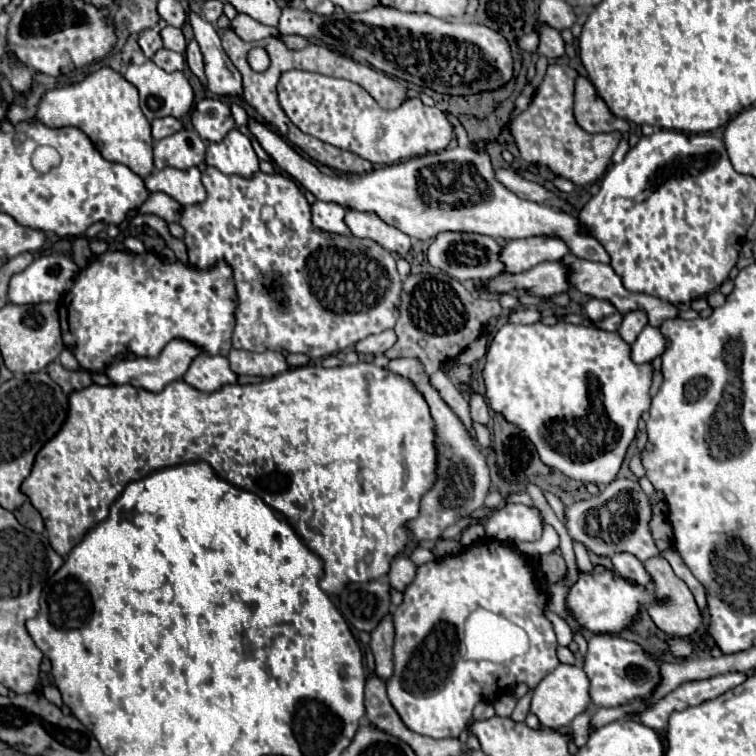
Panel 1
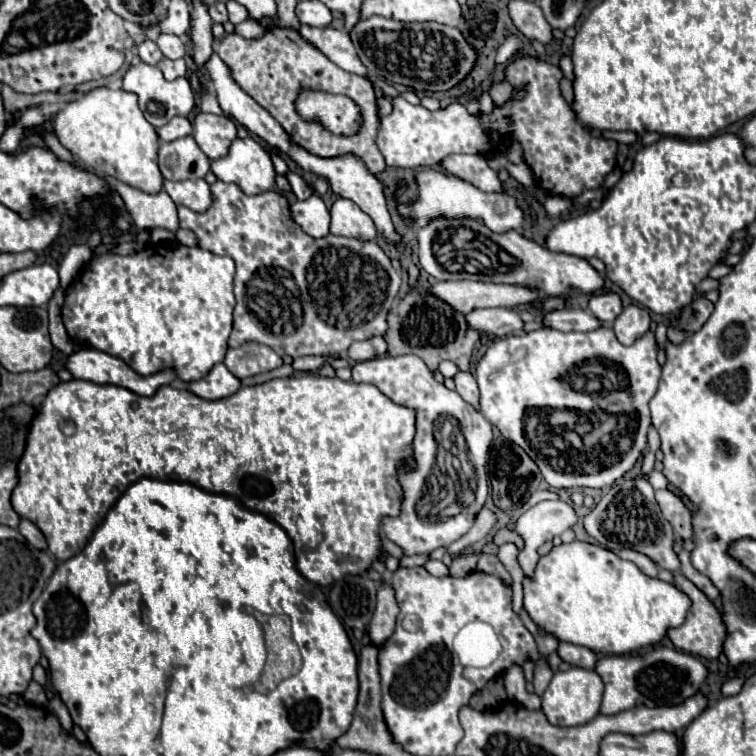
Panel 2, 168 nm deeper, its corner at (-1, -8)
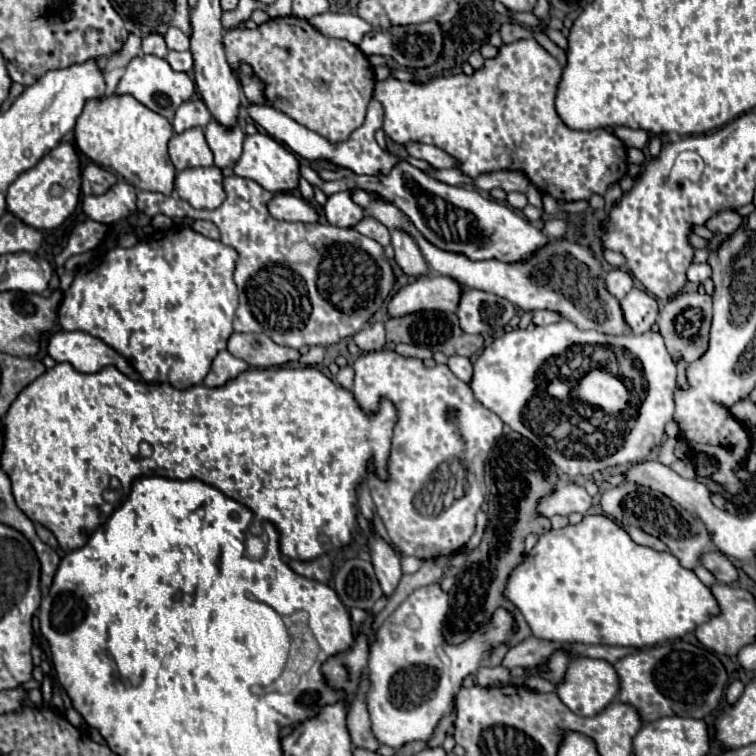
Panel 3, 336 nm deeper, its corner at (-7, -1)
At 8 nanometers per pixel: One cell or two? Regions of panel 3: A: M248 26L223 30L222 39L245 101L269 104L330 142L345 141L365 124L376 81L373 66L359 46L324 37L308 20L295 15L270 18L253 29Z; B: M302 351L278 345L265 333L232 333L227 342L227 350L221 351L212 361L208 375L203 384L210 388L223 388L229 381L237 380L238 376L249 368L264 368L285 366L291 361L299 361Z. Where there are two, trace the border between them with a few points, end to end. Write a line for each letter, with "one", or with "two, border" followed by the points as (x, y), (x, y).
A: two, border (240, 82), (239, 67), (243, 63), (246, 64), (263, 85), (262, 91), (269, 103)
B: two, border (226, 350), (240, 358), (249, 367)

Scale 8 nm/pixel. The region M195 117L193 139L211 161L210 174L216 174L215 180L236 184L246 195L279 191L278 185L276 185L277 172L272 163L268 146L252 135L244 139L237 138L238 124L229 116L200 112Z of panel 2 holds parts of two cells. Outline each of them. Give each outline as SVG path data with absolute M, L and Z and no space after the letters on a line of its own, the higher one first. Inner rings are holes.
M198 113L193 121L193 139L210 161L218 160L229 152L237 138L238 124L229 116Z
M249 135L248 138L235 138L232 142L229 152L218 160L211 161L210 174L216 174L215 180L227 182L227 184L236 184L246 195L258 195L262 192L279 191L276 185L277 172L270 150L263 142L257 140L255 136Z

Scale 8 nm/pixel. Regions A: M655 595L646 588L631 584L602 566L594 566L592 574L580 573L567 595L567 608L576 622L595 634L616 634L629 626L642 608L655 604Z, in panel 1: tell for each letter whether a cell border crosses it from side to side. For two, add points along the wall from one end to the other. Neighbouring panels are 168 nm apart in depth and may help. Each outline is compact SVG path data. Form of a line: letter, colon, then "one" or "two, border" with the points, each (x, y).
A: one

